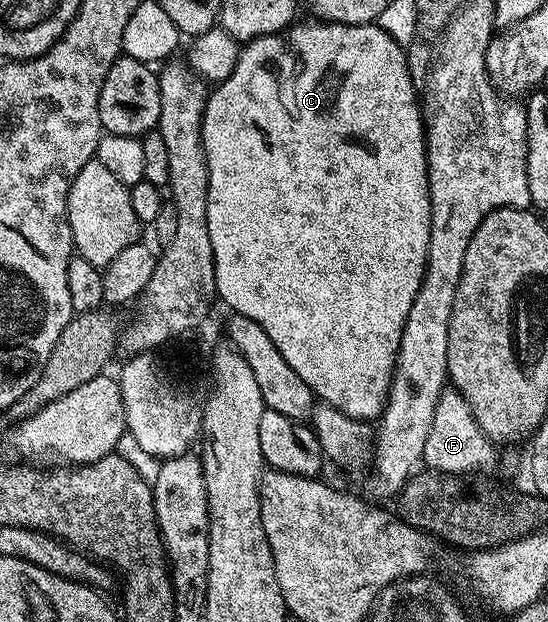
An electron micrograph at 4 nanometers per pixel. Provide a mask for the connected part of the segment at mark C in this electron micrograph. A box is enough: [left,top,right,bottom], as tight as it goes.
[202,20,432,420]

